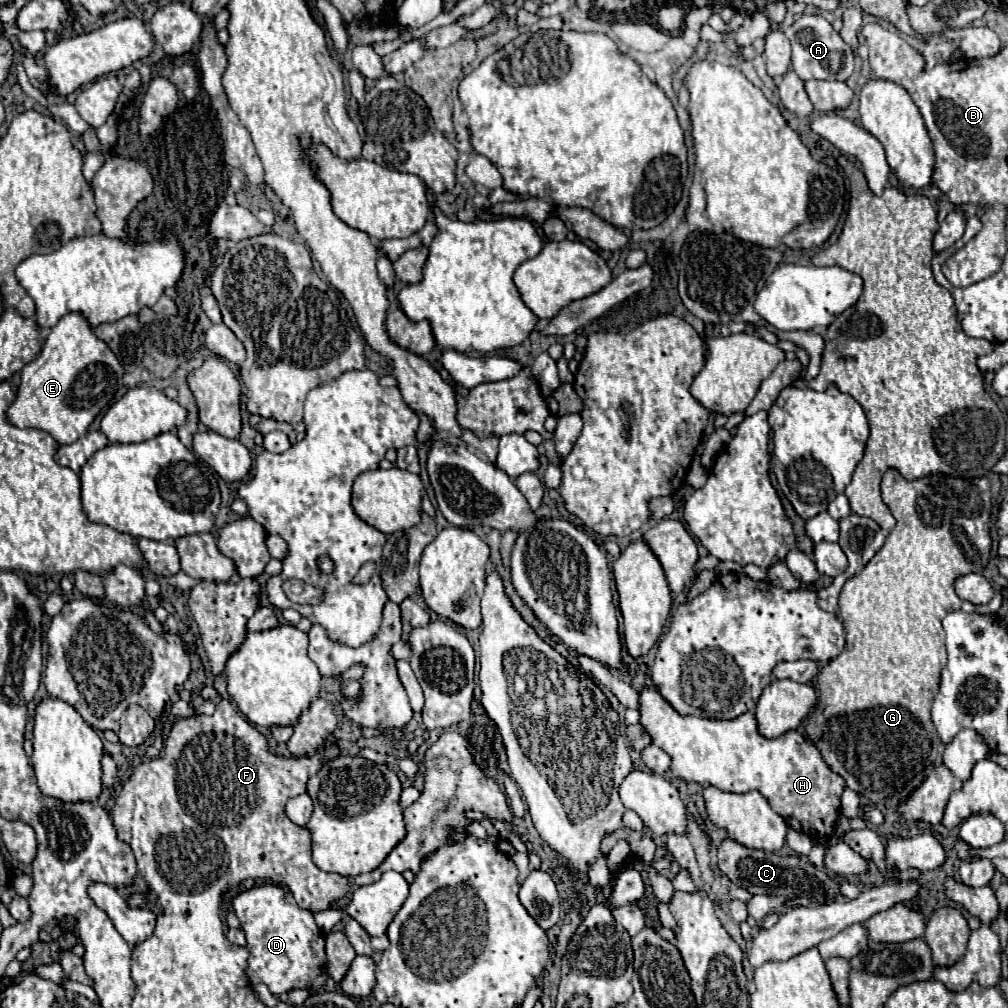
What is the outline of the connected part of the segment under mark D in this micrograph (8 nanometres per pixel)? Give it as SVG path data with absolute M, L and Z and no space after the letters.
M260 885L240 893L232 901L234 913L242 923L248 941L248 979L252 985L264 983L276 997L290 989L310 989L314 979L324 971L324 935L314 923L314 915L300 909L292 893L280 885Z

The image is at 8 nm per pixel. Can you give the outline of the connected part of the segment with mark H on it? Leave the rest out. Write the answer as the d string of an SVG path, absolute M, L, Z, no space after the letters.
M642 689L640 705L640 723L652 737L652 743L672 755L670 771L674 777L714 785L730 793L756 789L766 797L770 807L786 819L790 829L802 831L810 839L828 839L834 835L846 783L824 763L820 751L804 735L788 731L776 739L766 739L758 733L752 711L732 721L682 717L656 689Z

